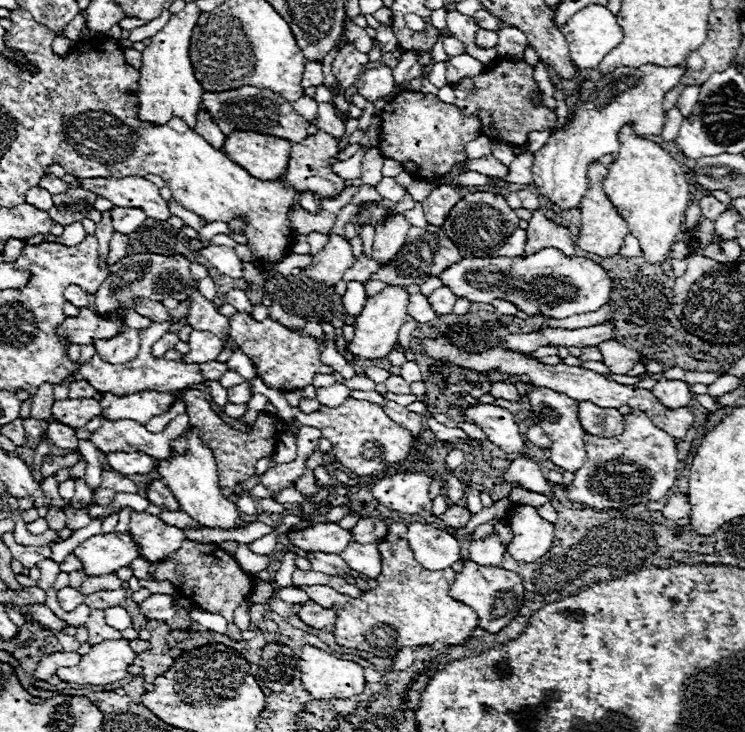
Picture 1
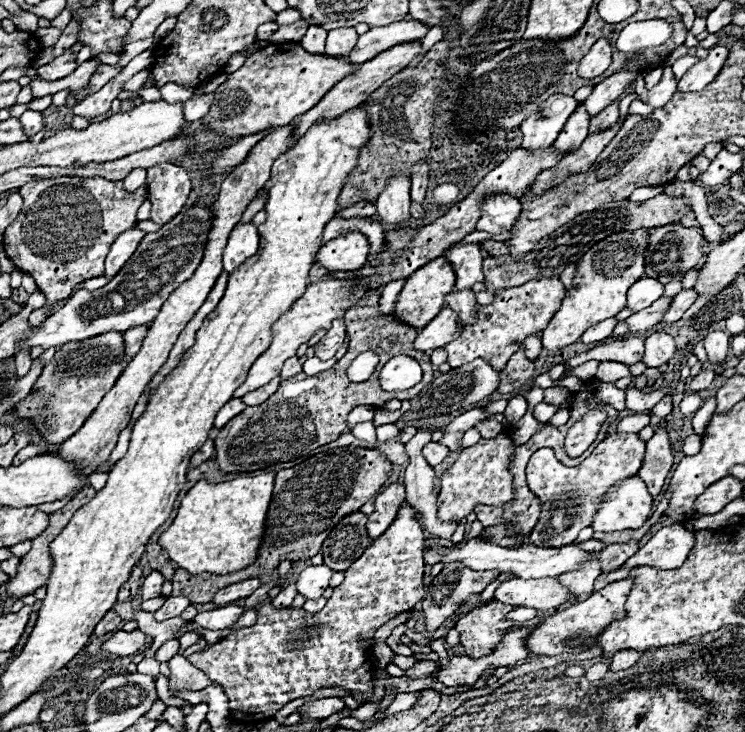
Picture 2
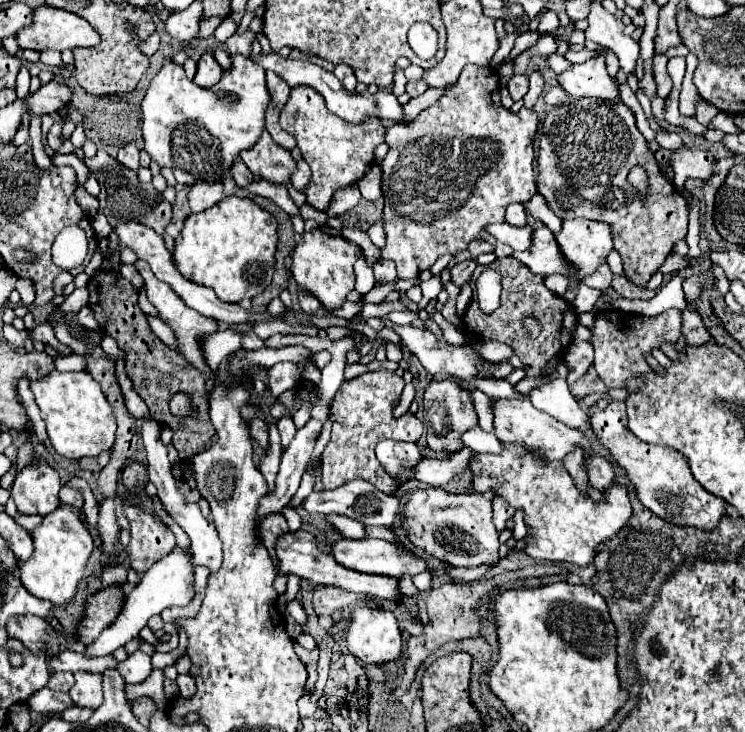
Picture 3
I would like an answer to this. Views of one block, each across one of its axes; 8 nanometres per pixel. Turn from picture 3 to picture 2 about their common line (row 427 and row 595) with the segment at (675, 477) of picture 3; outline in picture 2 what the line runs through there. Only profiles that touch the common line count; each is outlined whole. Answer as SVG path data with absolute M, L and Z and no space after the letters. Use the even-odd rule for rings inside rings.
M624 578L624 580L618 580L618 582L612 582L608 584L606 588L598 590L598 592L592 592L592 596L584 602L578 602L566 610L560 610L556 612L554 616L548 616L542 624L538 624L530 634L528 638L524 640L526 642L526 648L532 652L532 654L544 654L544 656L558 656L558 654L564 654L564 652L582 652L590 646L596 644L596 636L612 622L612 620L622 620L626 616L624 612L624 602L626 602L626 596L630 594L632 590L632 578Z

